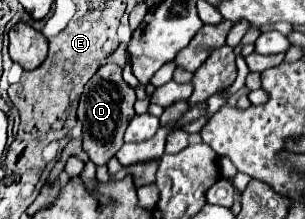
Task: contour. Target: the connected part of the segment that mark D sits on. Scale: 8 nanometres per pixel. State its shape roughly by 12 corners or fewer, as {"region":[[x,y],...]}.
{"region":[[103,65],[81,95],[83,149],[95,165],[121,149],[135,91]]}

